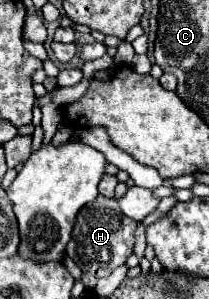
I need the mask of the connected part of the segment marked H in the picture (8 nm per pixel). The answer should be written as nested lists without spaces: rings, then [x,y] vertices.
[[[99,195],[77,213],[71,241],[67,245],[67,255],[75,261],[75,265],[81,271],[89,271],[97,277],[107,277],[113,269],[123,265],[127,257],[133,253],[135,227],[137,223],[125,217],[125,213],[121,213],[121,207],[115,199]]]

